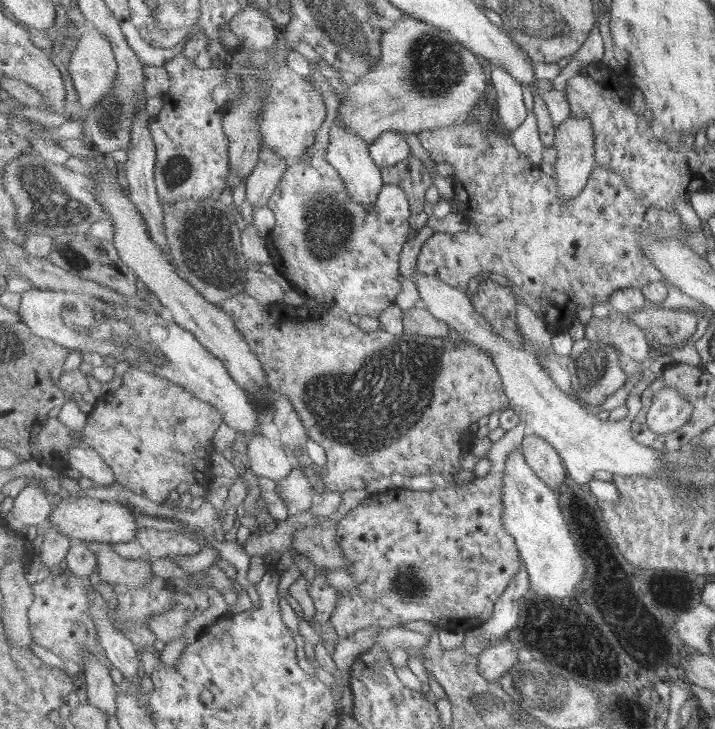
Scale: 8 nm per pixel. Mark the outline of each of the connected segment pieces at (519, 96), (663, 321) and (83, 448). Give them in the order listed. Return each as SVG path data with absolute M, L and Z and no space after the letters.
M492 66L491 84L496 90L499 120L511 134L528 117L523 86L503 66Z
M648 307L631 315L631 320L645 332L649 345L656 341L666 348L683 348L695 334L699 317L693 310Z
M81 443L69 449L68 464L70 468L76 469L82 478L92 481L96 487L118 483L113 468L109 467L95 450Z

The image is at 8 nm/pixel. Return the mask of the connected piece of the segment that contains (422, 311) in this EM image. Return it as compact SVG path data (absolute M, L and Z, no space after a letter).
M416 305L402 315L402 332L423 334L433 338L448 338L450 326L439 320L424 305Z

